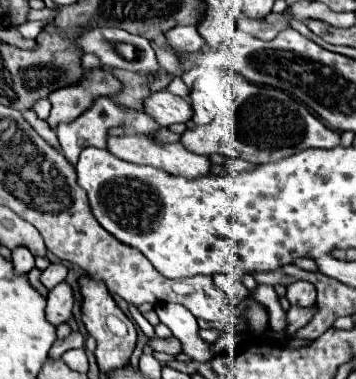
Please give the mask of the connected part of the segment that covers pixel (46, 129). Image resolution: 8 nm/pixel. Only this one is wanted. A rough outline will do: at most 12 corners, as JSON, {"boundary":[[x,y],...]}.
{"boundary":[[25,110],[23,118],[45,138],[49,146],[61,150],[55,130],[47,120],[35,114],[35,110]]}

